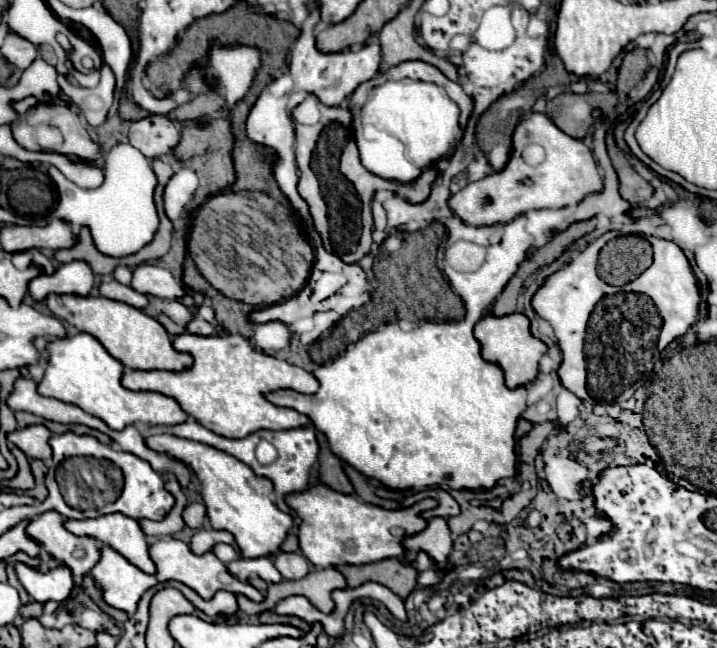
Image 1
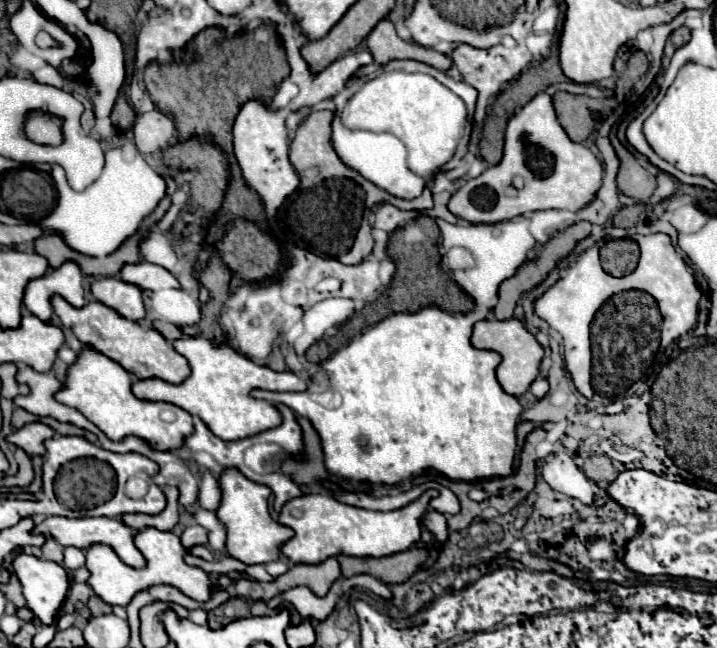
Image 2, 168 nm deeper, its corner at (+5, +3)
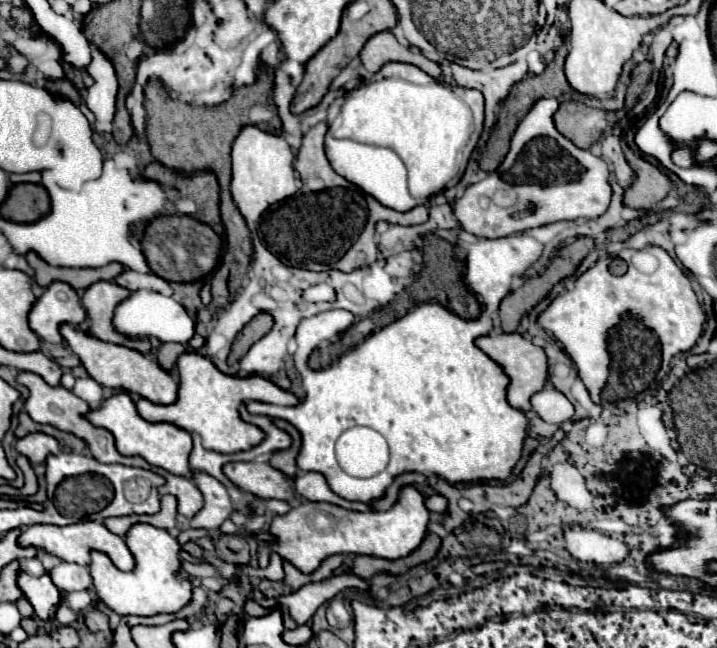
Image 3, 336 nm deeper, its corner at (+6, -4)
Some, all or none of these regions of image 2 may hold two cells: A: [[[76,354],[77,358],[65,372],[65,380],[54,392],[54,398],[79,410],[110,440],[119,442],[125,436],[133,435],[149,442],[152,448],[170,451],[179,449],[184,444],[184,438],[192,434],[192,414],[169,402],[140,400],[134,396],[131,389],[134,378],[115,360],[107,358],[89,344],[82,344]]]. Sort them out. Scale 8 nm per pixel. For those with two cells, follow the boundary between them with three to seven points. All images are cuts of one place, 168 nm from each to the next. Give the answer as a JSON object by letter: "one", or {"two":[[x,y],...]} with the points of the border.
{"A":"one"}

